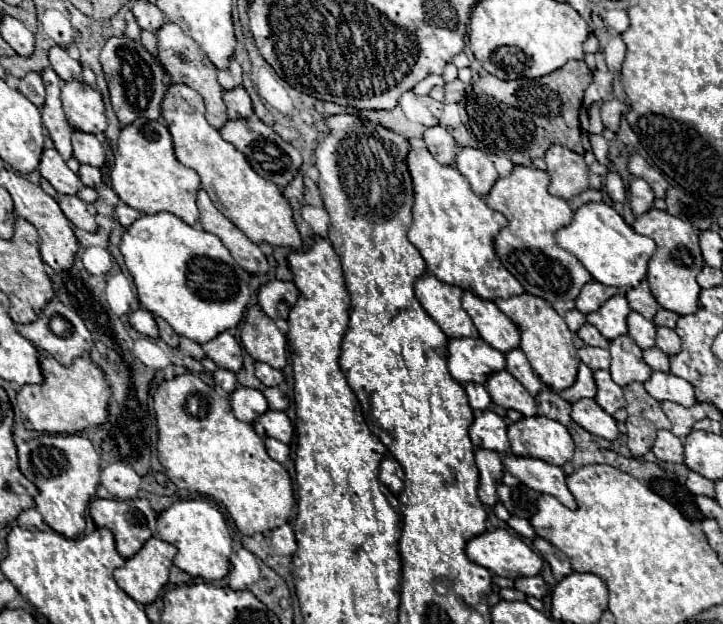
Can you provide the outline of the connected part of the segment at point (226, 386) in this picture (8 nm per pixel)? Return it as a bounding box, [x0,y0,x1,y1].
[215,369,237,393]

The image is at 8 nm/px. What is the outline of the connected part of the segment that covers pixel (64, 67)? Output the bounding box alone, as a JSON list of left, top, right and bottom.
[49,47,81,81]

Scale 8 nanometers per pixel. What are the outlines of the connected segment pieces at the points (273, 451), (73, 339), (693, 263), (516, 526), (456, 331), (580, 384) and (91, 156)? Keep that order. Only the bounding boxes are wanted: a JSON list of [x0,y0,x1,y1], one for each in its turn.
[[265,439,289,463],[17,299,93,367],[633,209,705,315],[507,517,537,539],[415,273,479,339],[559,363,597,403],[73,131,105,167]]

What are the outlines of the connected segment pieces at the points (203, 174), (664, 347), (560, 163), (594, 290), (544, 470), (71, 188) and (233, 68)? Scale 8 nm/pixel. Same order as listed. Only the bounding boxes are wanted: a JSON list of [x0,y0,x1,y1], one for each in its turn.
[[163,83,303,249],[657,327,681,355],[545,145,589,199],[575,281,619,315],[503,455,577,509],[39,149,83,195],[219,59,243,91]]

